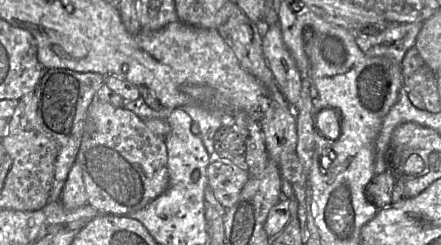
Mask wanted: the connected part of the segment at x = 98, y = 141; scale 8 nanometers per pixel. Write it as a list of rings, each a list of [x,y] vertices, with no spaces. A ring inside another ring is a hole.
[[[93,99],[88,107],[77,161],[80,162],[88,203],[101,214],[129,215],[146,207],[168,187],[165,138],[155,135],[138,115],[124,107]]]

